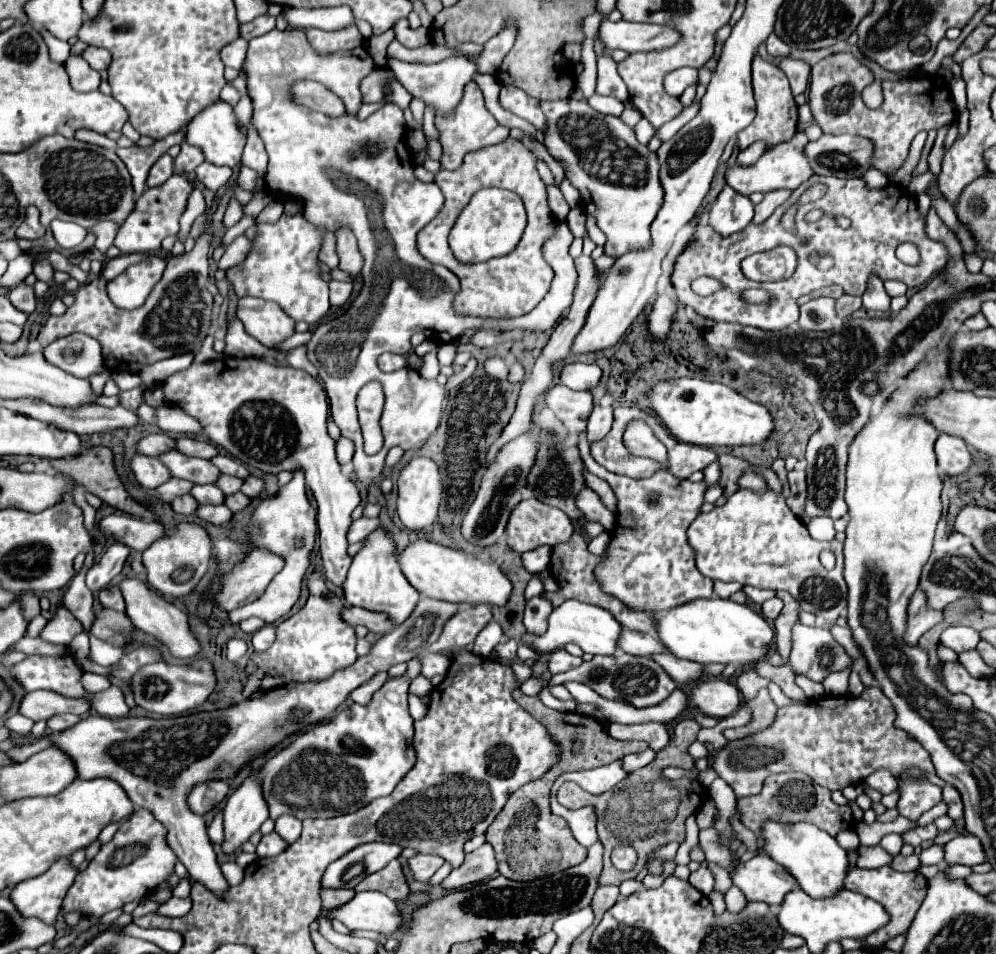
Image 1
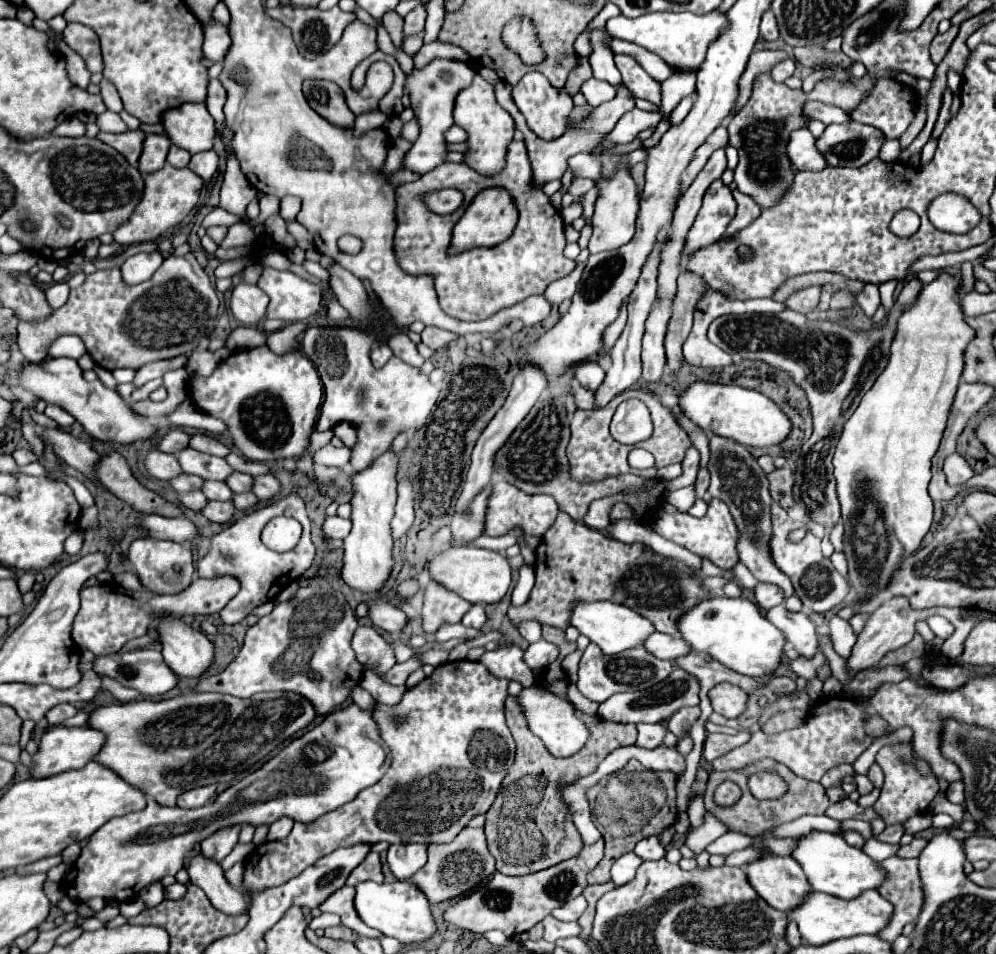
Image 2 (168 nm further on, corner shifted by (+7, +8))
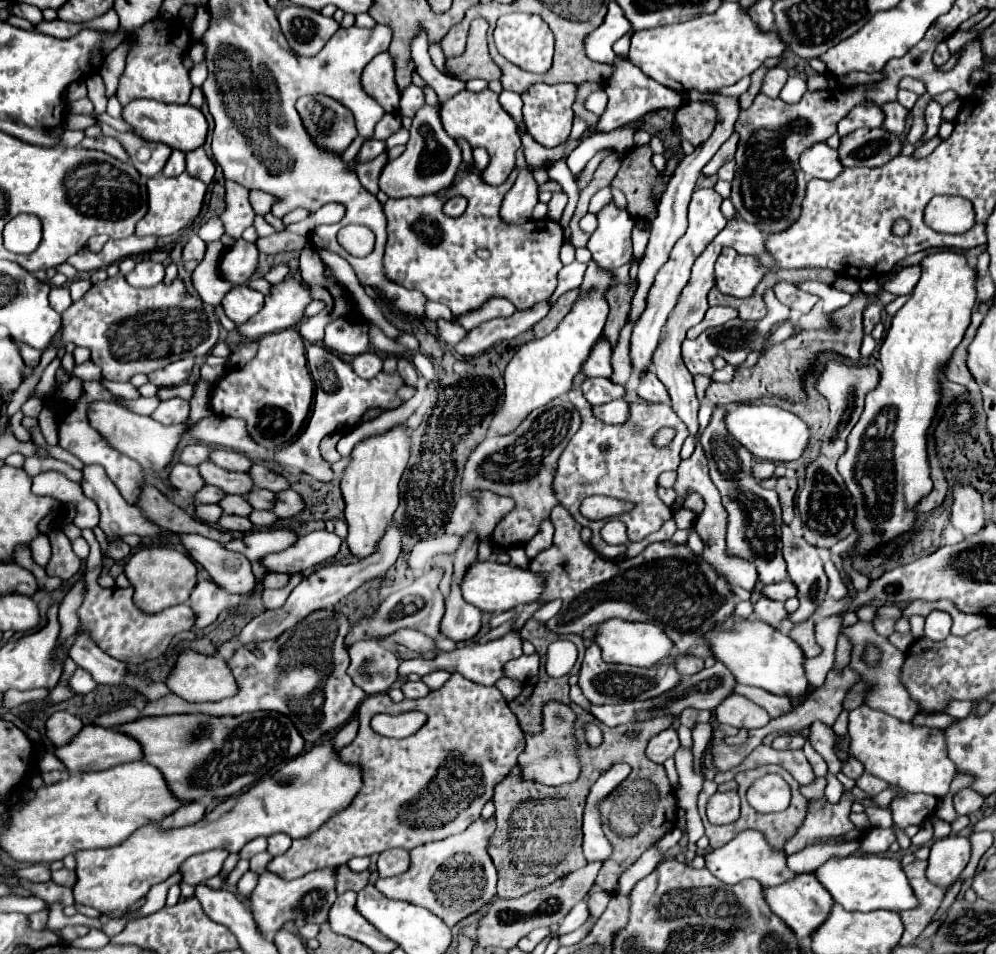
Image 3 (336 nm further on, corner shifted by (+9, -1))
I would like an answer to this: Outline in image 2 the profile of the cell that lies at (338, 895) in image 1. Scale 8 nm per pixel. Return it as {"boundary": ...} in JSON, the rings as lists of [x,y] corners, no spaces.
{"boundary":[[[341,887],[339,891],[335,891],[325,903],[321,903],[321,911],[325,913],[337,913],[341,917],[341,925],[357,931],[361,937],[383,937],[383,933],[377,933],[377,929],[371,929],[367,927],[359,917],[357,917],[357,911],[353,909],[353,893],[355,893],[355,887]]]}

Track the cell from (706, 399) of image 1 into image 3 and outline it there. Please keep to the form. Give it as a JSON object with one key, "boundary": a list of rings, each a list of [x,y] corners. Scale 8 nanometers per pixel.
{"boundary":[[[765,404],[733,406],[731,410],[725,412],[725,426],[727,426],[727,432],[759,460],[771,460],[771,462],[797,460],[803,454],[809,440],[807,424],[801,418],[797,418],[795,414],[783,408],[765,406]]]}

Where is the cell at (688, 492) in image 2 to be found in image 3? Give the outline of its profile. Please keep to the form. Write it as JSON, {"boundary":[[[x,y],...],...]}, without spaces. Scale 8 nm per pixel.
{"boundary":[[[681,508],[677,514],[675,514],[675,522],[677,522],[677,528],[691,528],[693,522],[695,522],[695,512],[691,512],[689,508]]]}

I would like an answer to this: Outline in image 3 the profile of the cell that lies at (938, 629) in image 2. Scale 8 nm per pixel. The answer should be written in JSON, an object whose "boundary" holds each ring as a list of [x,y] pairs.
{"boundary":[[[931,612],[927,618],[925,618],[925,638],[929,640],[935,640],[935,642],[941,642],[949,636],[949,628],[951,628],[951,618],[947,612]]]}

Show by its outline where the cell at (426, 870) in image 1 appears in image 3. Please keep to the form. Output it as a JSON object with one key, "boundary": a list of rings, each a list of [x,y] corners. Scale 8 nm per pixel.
{"boundary":[[[385,850],[379,856],[377,866],[379,866],[379,876],[381,878],[405,874],[409,870],[409,866],[411,866],[409,852],[407,850]]]}

